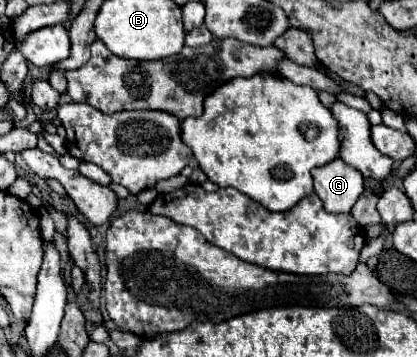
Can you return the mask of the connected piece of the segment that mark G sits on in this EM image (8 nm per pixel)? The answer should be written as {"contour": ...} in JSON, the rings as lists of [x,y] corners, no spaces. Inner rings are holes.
{"contour":[[[336,157],[330,163],[326,163],[324,167],[312,169],[312,177],[314,177],[314,191],[322,199],[324,209],[330,211],[330,213],[348,213],[348,211],[352,211],[354,203],[358,201],[358,197],[364,191],[364,177],[362,177],[362,173],[358,173],[358,169],[346,165],[340,157]]]}

